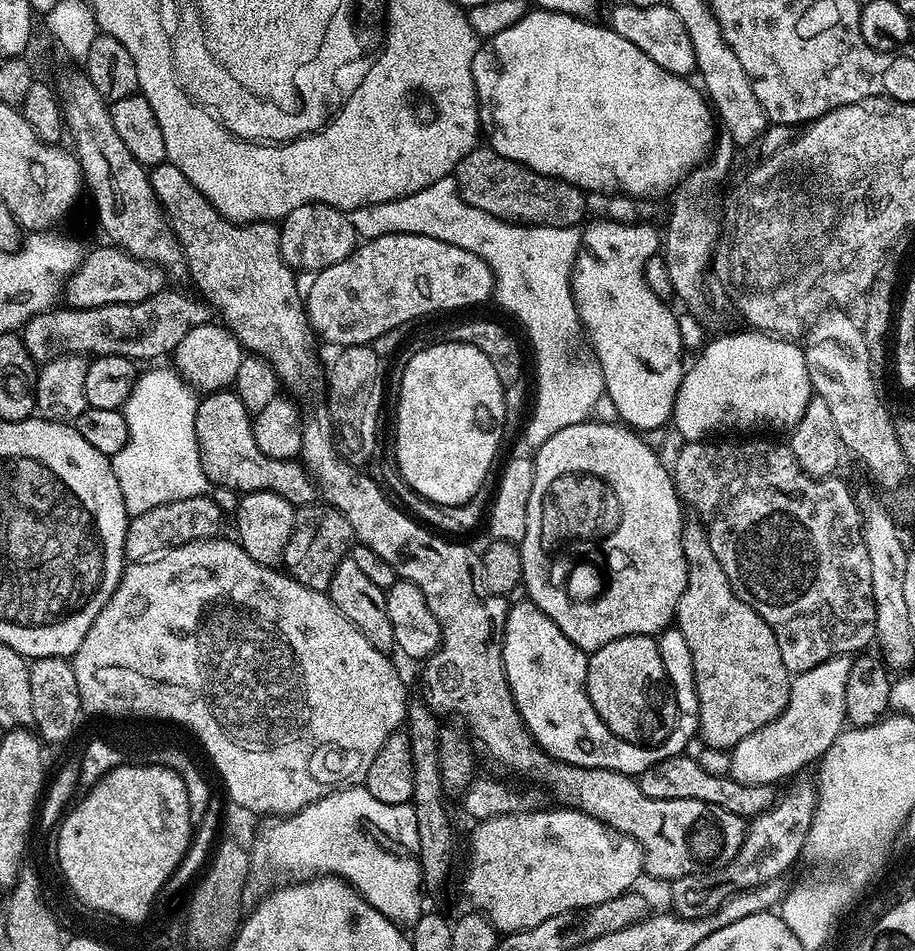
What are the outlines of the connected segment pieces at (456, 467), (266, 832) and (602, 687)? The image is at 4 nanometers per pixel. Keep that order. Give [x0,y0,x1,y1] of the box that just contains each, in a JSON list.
[[394,339,506,506],[252,786,426,926],[586,635,679,744]]

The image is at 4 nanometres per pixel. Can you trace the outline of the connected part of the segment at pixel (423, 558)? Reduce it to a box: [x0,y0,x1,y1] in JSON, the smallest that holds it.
[299,406,745,882]

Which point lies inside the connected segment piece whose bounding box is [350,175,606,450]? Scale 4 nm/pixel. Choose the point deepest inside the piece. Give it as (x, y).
(531, 264)

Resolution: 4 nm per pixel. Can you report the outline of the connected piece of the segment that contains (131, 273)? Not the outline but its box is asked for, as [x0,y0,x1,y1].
[62,247,166,308]

